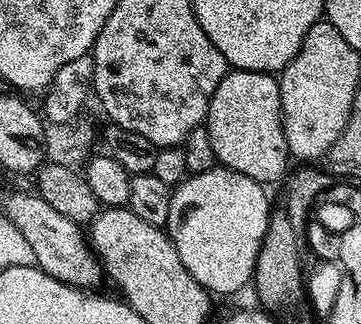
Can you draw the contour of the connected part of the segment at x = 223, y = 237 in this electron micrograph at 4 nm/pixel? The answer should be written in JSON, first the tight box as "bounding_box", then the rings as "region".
{"bounding_box":[165,167,272,293],"region":[[[222,167],[190,174],[186,181],[174,186],[165,232],[177,247],[189,275],[208,293],[235,293],[252,284],[257,251],[272,211],[263,189],[266,188],[249,179],[249,175]]]}

